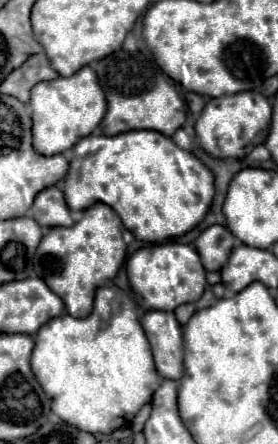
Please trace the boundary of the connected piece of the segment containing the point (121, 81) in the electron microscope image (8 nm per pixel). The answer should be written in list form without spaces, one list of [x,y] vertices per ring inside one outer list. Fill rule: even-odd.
[[[116,51],[114,55],[98,61],[96,73],[108,99],[108,113],[100,125],[104,135],[118,135],[132,129],[152,129],[164,135],[174,135],[174,131],[186,121],[186,105],[172,82],[154,59],[148,59],[140,51]]]

